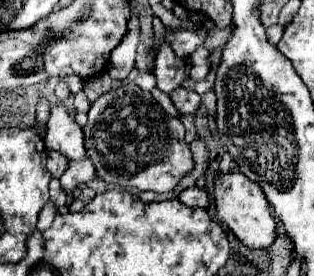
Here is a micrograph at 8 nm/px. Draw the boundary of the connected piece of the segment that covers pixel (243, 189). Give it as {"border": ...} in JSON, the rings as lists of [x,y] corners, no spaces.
{"border":[[[241,171],[231,173],[217,173],[215,175],[215,187],[213,187],[213,201],[215,201],[215,217],[225,223],[247,247],[253,249],[267,249],[275,235],[277,235],[277,221],[269,213],[269,201],[263,193],[263,189],[249,181]]]}

